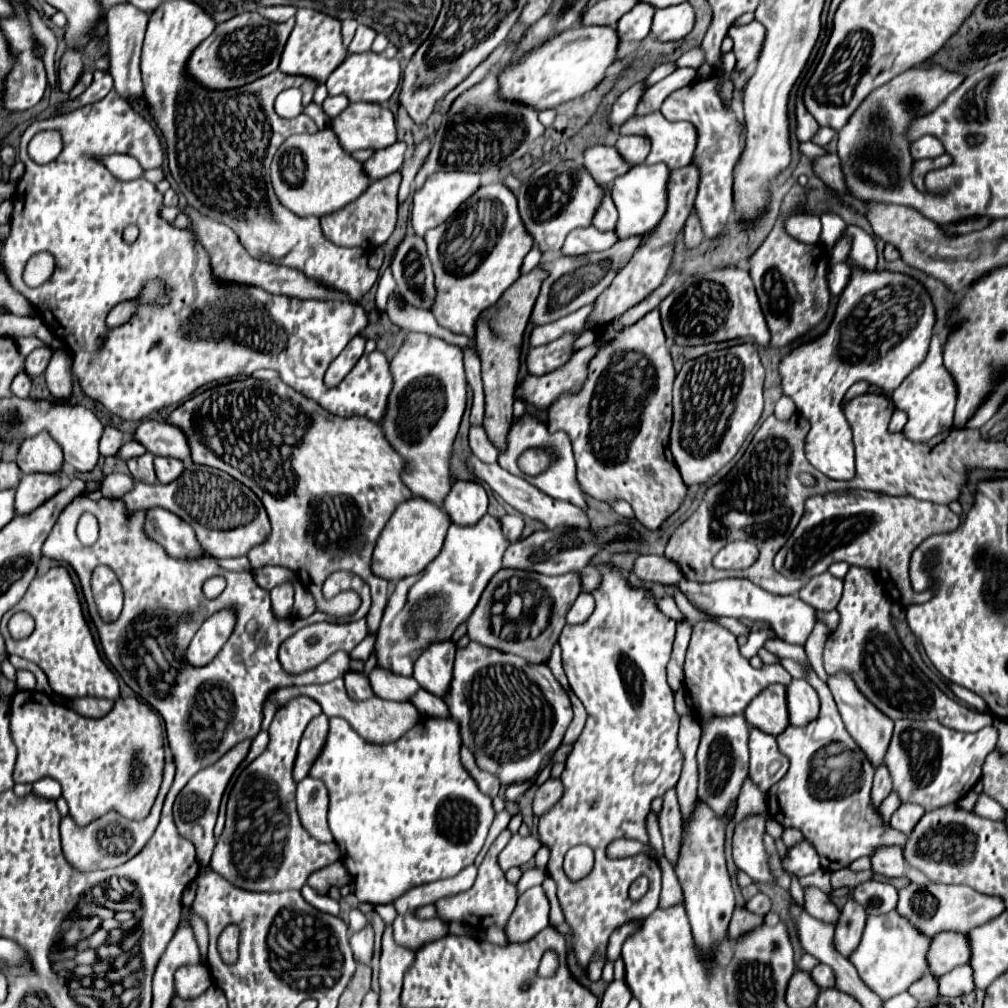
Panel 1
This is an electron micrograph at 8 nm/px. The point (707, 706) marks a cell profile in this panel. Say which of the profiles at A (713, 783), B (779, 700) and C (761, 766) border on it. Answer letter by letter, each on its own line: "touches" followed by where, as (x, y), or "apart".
A: touches (722, 715)
B: touches (761, 692)
C: apart

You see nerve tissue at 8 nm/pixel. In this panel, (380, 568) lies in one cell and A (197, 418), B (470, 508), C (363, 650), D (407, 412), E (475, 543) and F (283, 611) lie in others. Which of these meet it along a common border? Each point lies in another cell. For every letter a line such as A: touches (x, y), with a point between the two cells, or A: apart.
A: touches (378, 538)
B: touches (446, 513)
C: apart
D: touches (427, 499)
E: touches (430, 561)
F: apart

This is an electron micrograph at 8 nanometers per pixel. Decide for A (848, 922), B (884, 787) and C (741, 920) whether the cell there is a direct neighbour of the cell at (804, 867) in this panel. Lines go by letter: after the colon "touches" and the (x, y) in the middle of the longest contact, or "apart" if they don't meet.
A: apart
B: apart
C: apart

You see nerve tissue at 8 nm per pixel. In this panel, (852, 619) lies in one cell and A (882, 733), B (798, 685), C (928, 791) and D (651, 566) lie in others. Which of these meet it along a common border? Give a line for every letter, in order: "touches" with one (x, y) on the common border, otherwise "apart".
A: touches (862, 693)
B: apart
C: touches (943, 724)
D: apart

